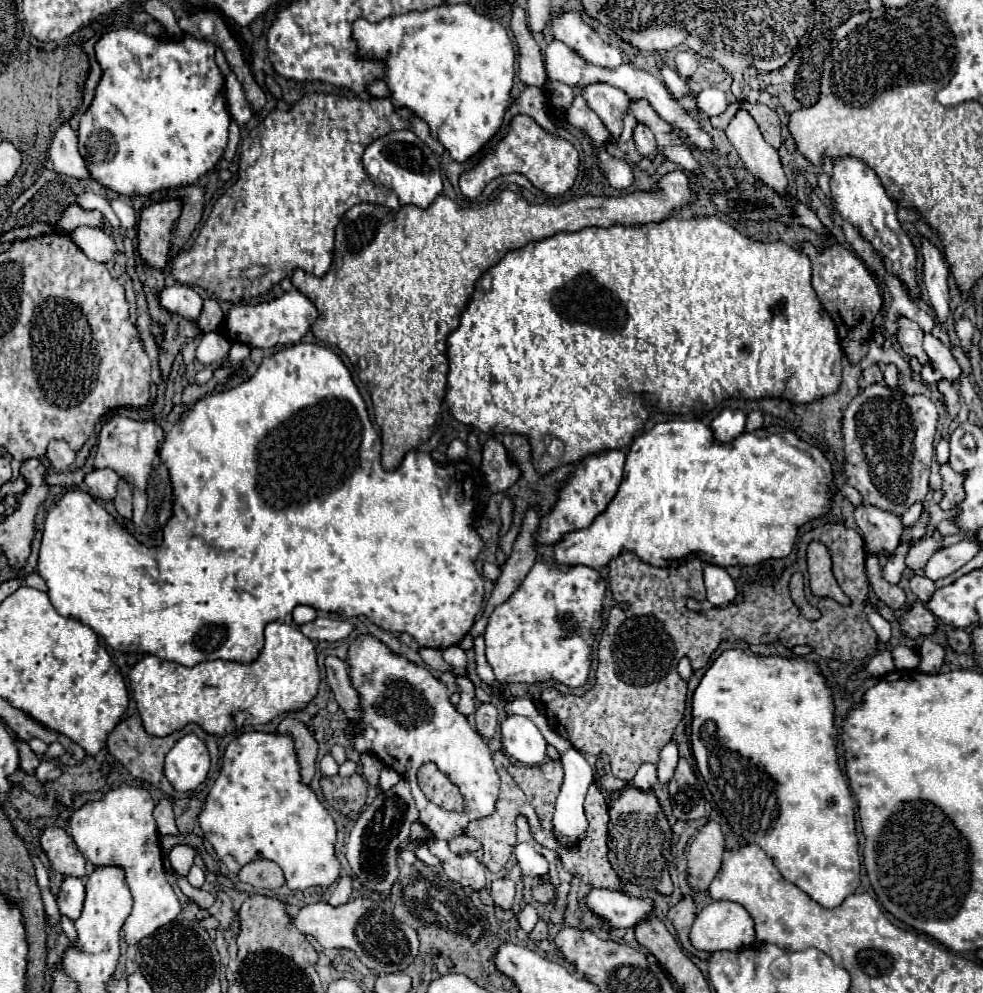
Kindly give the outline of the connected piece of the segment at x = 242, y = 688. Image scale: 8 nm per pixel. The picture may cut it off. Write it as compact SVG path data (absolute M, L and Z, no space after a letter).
M279 621L265 627L265 647L253 663L217 659L185 667L147 655L131 669L129 679L145 731L155 737L171 735L187 723L197 723L209 735L219 737L245 725L263 725L279 715L303 711L321 683L313 641L298 626Z

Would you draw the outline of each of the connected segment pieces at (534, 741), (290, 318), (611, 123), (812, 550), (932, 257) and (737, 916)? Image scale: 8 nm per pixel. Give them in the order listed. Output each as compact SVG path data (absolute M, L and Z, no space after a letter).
M509 715L501 723L503 751L523 765L537 765L547 755L547 741L527 717Z
M292 289L289 293L283 293L281 297L261 303L261 305L235 305L227 319L225 319L225 335L235 343L245 343L261 349L277 347L277 345L293 345L299 343L301 337L309 331L309 327L317 319L317 309L315 305L297 289Z
M591 83L587 87L581 87L581 95L587 101L589 109L593 109L609 129L611 141L615 141L621 133L621 119L629 111L627 95L623 95L619 87L607 83Z
M821 541L807 545L807 567L809 567L809 589L817 597L829 597L841 605L851 605L849 597L841 593L831 569L831 555Z
M923 241L921 245L923 253L923 275L925 275L925 287L933 305L933 311L939 319L939 323L945 323L949 313L949 289L947 289L947 277L949 269L939 253L937 247L933 247L929 241Z
M713 901L697 915L689 937L697 949L707 953L723 949L737 951L743 947L751 947L755 943L755 923L743 905L733 901Z

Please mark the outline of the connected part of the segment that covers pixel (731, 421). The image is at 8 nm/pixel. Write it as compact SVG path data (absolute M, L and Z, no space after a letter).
M725 409L713 419L711 431L717 441L729 443L745 431L745 415L737 409Z

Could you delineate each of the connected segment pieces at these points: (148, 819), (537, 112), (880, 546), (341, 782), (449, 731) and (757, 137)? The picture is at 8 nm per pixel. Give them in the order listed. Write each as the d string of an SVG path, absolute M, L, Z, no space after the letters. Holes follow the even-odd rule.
M123 785L105 793L99 801L87 801L69 819L71 837L85 859L93 865L119 865L125 869L127 885L133 895L133 911L123 923L127 945L137 945L157 927L171 923L181 911L181 903L165 879L153 807L155 803L147 789Z
M527 87L527 89L521 93L519 101L515 101L515 103L509 107L509 111L521 113L521 115L529 115L529 117L535 119L543 129L547 129L547 131L553 133L553 135L569 137L571 141L575 139L567 129L553 125L551 115L549 115L549 109L547 109L547 103L545 103L545 97L543 97L543 93L541 93L539 87Z
M859 505L855 509L855 519L865 539L867 551L887 557L895 551L903 533L903 525L897 515L875 509L873 505Z
M359 773L351 777L341 777L341 775L321 777L319 785L327 803L335 811L351 819L355 819L355 813L363 811L365 797L367 797L367 781Z
M359 635L349 645L347 663L349 663L351 685L357 691L359 705L361 705L361 725L359 725L359 721L347 721L347 727L345 727L345 733L353 737L351 747L359 753L369 751L371 755L379 757L385 767L395 769L403 779L407 779L411 783L413 799L419 807L419 821L425 827L429 827L433 837L449 841L449 839L461 835L469 821L483 819L483 817L495 813L495 803L497 803L497 795L499 795L499 775L493 767L491 751L489 751L487 743L483 741L483 737L469 725L467 717L463 713L459 713L455 705L451 705L449 691L447 691L445 683L435 679L427 667L415 665L407 657L401 657L401 655L393 653L383 641L379 641L373 635ZM427 761L433 761L459 787L459 791L465 799L465 809L461 813L445 811L445 809L433 805L419 791L415 775L417 775L417 769Z
M739 109L737 115L733 117L733 121L729 123L729 127L725 129L731 145L735 147L735 151L739 153L741 161L745 163L747 171L761 181L763 185L771 187L777 195L787 197L789 193L789 181L783 173L781 161L779 161L779 151L775 147L771 147L757 123L753 121L753 117L749 115L749 111Z

